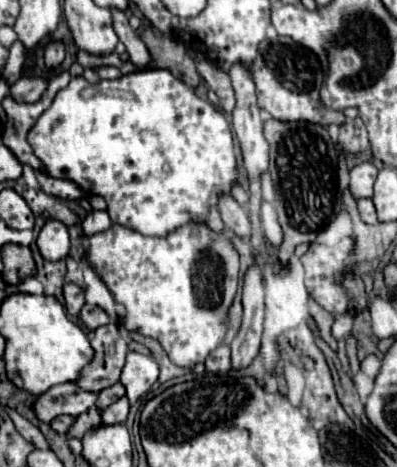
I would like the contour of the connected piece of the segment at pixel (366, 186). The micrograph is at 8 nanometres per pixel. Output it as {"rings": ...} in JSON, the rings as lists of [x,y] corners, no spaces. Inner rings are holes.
{"rings":[[[361,162],[349,172],[349,192],[353,198],[371,198],[373,184],[377,178],[377,168],[371,162]]]}

